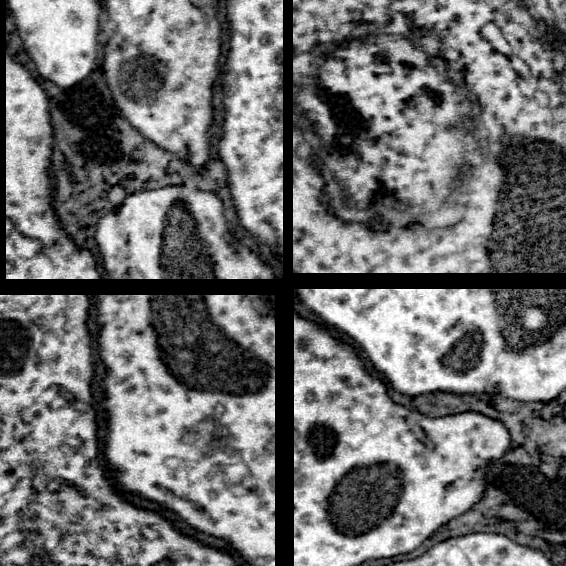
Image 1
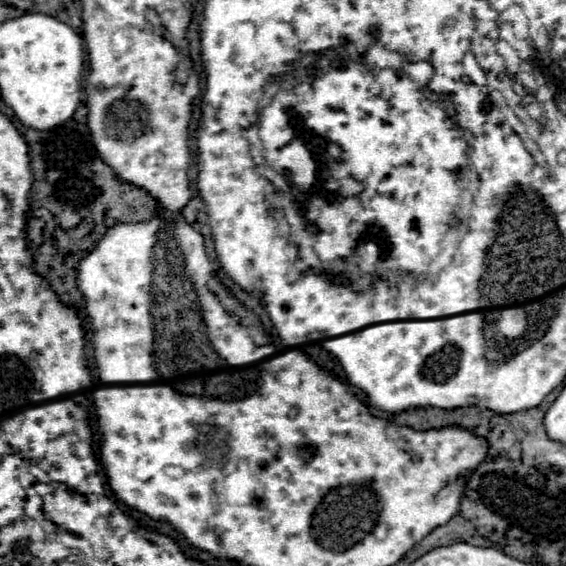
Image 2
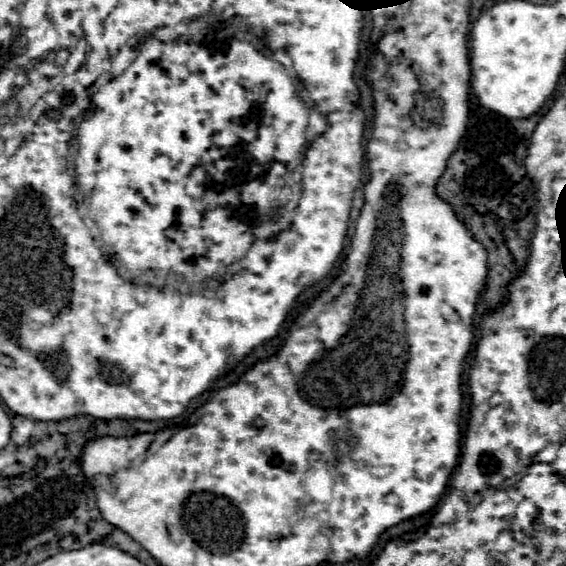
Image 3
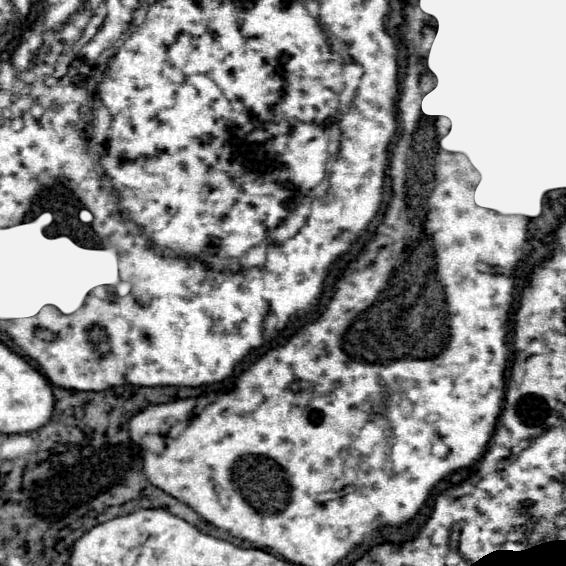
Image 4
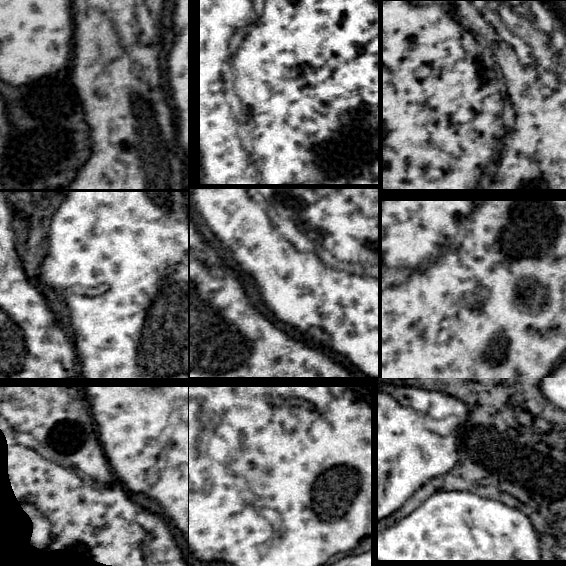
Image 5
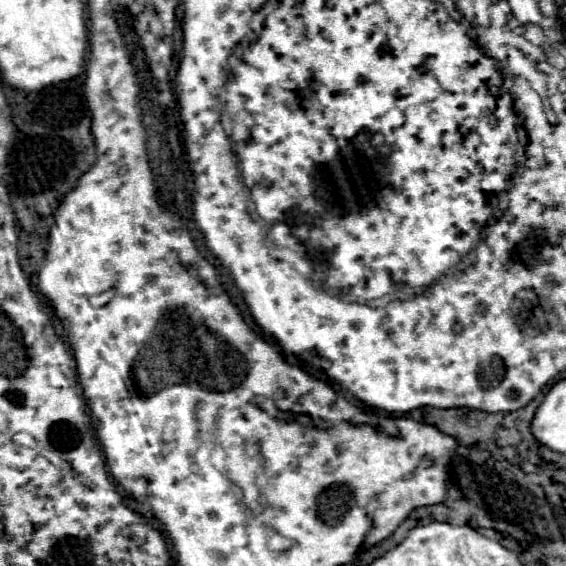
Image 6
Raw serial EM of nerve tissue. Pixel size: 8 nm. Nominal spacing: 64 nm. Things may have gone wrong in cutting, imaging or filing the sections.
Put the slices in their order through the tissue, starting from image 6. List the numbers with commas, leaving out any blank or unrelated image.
6, 5, 4, 3, 2, 1

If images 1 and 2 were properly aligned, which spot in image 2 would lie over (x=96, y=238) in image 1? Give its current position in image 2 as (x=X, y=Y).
(x=86, y=283)

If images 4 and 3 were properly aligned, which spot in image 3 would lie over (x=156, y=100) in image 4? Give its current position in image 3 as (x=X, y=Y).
(x=129, y=136)

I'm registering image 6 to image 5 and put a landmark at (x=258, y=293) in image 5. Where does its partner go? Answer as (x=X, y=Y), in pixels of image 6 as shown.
(x=261, y=311)

